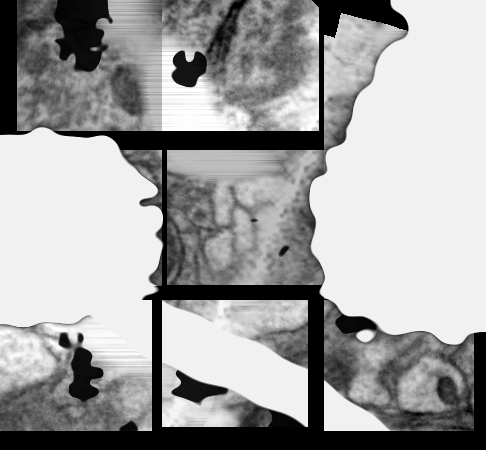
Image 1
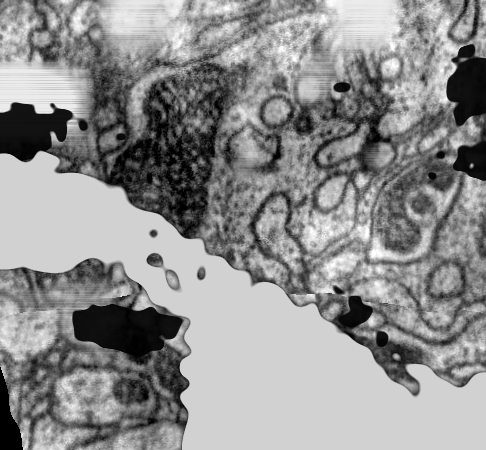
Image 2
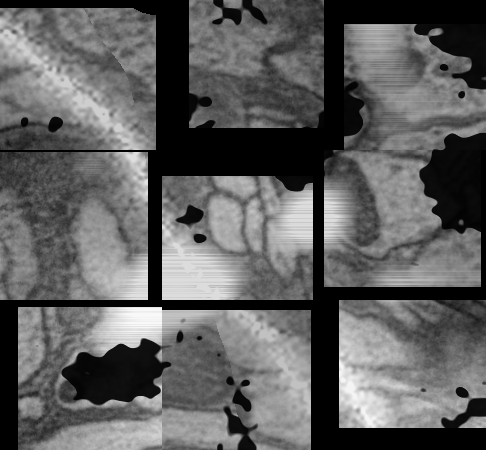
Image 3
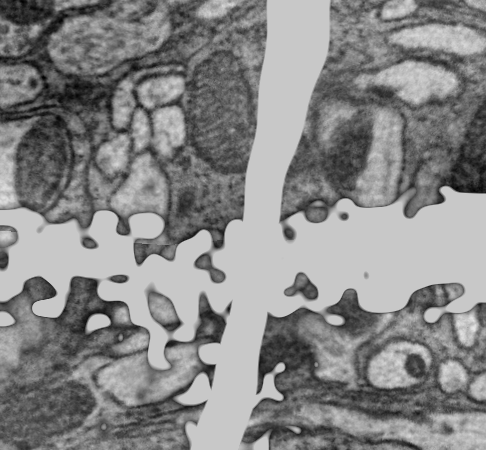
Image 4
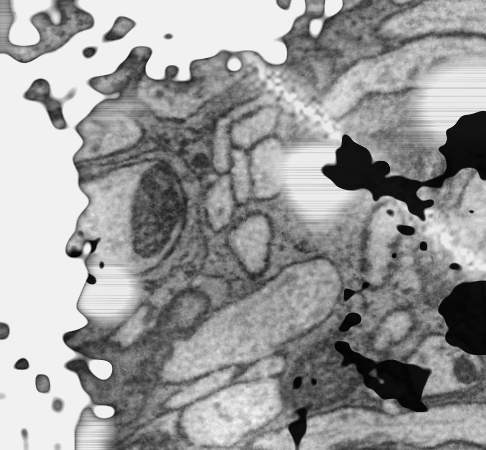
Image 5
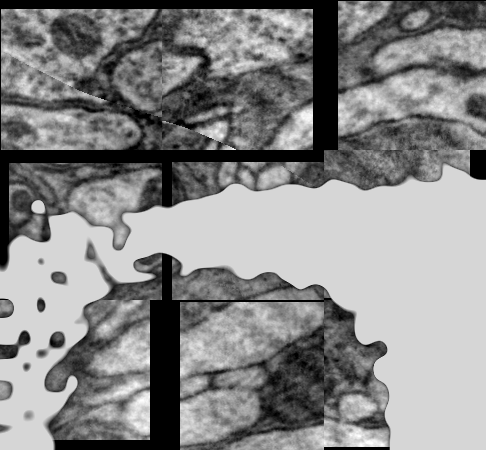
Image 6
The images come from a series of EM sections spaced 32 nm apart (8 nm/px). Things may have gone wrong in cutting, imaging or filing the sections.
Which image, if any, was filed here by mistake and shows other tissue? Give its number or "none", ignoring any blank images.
2

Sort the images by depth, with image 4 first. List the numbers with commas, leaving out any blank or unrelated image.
4, 1, 5, 3, 6

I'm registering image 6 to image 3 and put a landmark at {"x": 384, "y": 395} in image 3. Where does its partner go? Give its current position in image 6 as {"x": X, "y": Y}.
{"x": 135, "y": 397}

